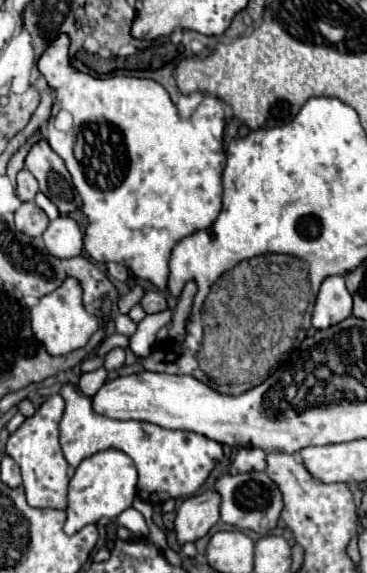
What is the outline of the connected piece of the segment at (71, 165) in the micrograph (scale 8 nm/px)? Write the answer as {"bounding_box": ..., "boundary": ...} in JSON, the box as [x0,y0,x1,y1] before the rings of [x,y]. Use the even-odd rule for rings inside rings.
{"bounding_box":[37,36,225,358],"boundary":[[[59,36],[39,58],[37,66],[41,74],[47,78],[47,84],[55,90],[53,114],[47,122],[47,142],[57,152],[83,198],[83,214],[89,218],[89,226],[85,232],[85,250],[97,262],[117,262],[127,266],[137,278],[155,284],[163,290],[169,300],[169,308],[159,314],[145,316],[137,324],[137,332],[129,338],[129,348],[137,358],[147,358],[155,344],[155,334],[171,320],[171,312],[175,300],[167,292],[167,276],[169,276],[169,258],[173,246],[199,230],[207,230],[221,212],[221,172],[225,168],[225,152],[223,152],[223,128],[225,114],[223,102],[215,96],[203,96],[197,112],[189,120],[181,120],[177,116],[177,106],[171,102],[167,90],[149,80],[149,78],[133,78],[133,76],[101,76],[95,78],[91,74],[83,74],[73,70],[69,64],[69,38]],[[65,110],[71,114],[73,124],[69,130],[59,130],[55,126],[57,114]],[[83,136],[83,152],[85,158],[79,162],[73,156],[73,148],[77,138]]]}

